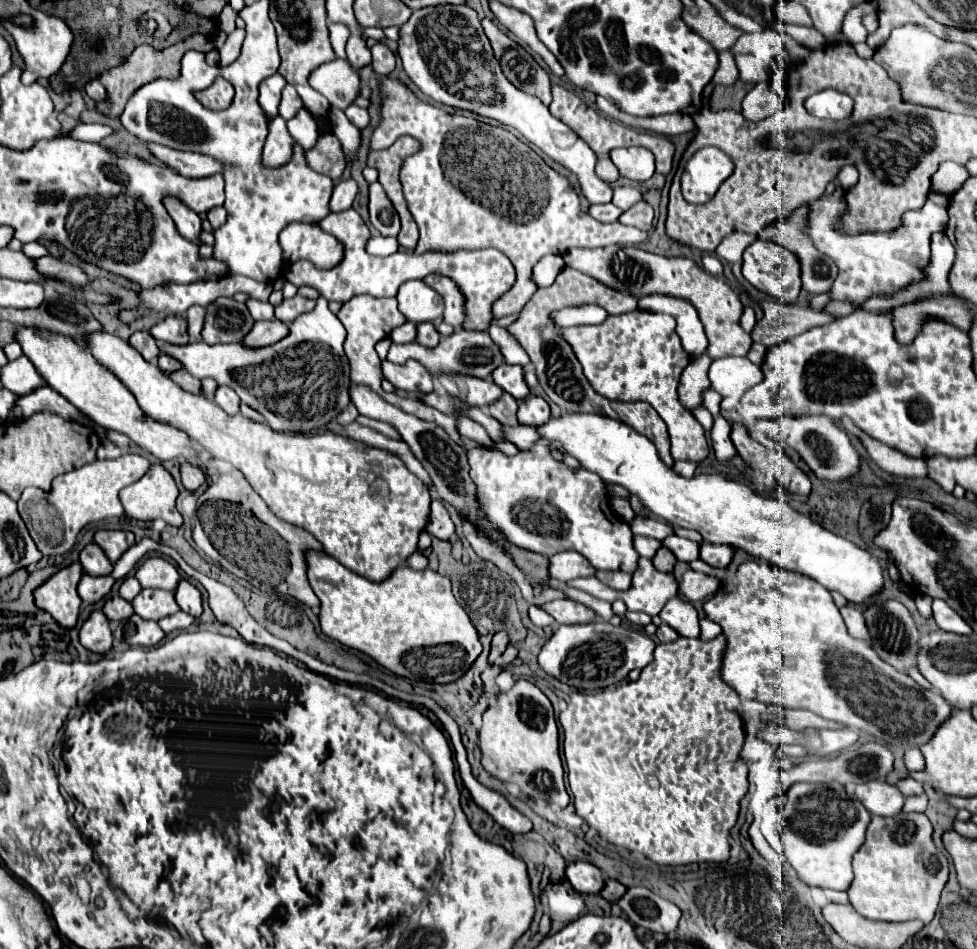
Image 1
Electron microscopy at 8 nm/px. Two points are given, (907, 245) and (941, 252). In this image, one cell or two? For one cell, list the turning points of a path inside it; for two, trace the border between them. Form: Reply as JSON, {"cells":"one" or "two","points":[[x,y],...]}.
{"cells":"two","points":[[924,263],[929,261],[930,259],[930,242],[932,234],[935,234],[936,232],[946,231]]}

